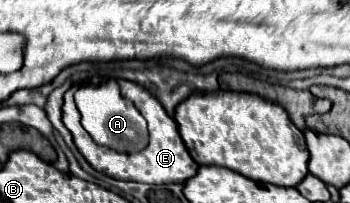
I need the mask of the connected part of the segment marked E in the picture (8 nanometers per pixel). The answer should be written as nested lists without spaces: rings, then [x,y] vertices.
[[[121,79],[119,81],[121,85],[121,95],[129,101],[135,103],[135,107],[139,109],[139,113],[145,117],[147,125],[149,125],[149,145],[139,151],[139,153],[117,153],[109,147],[103,147],[103,145],[97,145],[91,135],[83,129],[81,125],[81,115],[75,107],[75,101],[73,101],[73,93],[77,91],[77,87],[69,89],[65,93],[65,103],[63,103],[63,123],[65,127],[71,131],[73,135],[73,141],[77,145],[77,149],[83,153],[83,157],[89,161],[89,165],[109,177],[115,177],[115,179],[121,179],[121,181],[137,181],[137,183],[149,183],[149,185],[163,185],[163,183],[187,183],[191,177],[197,175],[197,169],[199,165],[191,159],[181,135],[179,135],[179,129],[177,129],[177,123],[173,117],[167,115],[167,111],[163,111],[163,105],[141,85],[133,83],[133,81],[125,81]]]

